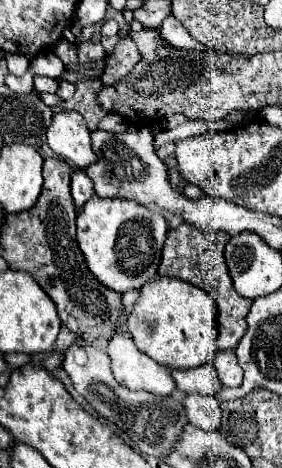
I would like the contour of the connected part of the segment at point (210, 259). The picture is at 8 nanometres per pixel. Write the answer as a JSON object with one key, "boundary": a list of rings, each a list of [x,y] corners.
{"boundary":[[[183,222],[175,230],[167,232],[167,240],[163,246],[163,258],[159,264],[159,276],[169,276],[169,278],[179,278],[189,284],[201,286],[205,292],[211,294],[211,298],[217,304],[219,310],[219,338],[217,338],[217,348],[235,348],[243,334],[247,332],[247,314],[251,308],[251,300],[245,300],[243,296],[237,296],[233,292],[231,276],[225,266],[225,244],[231,236],[227,232],[201,232],[199,228],[191,228],[191,224]]]}

